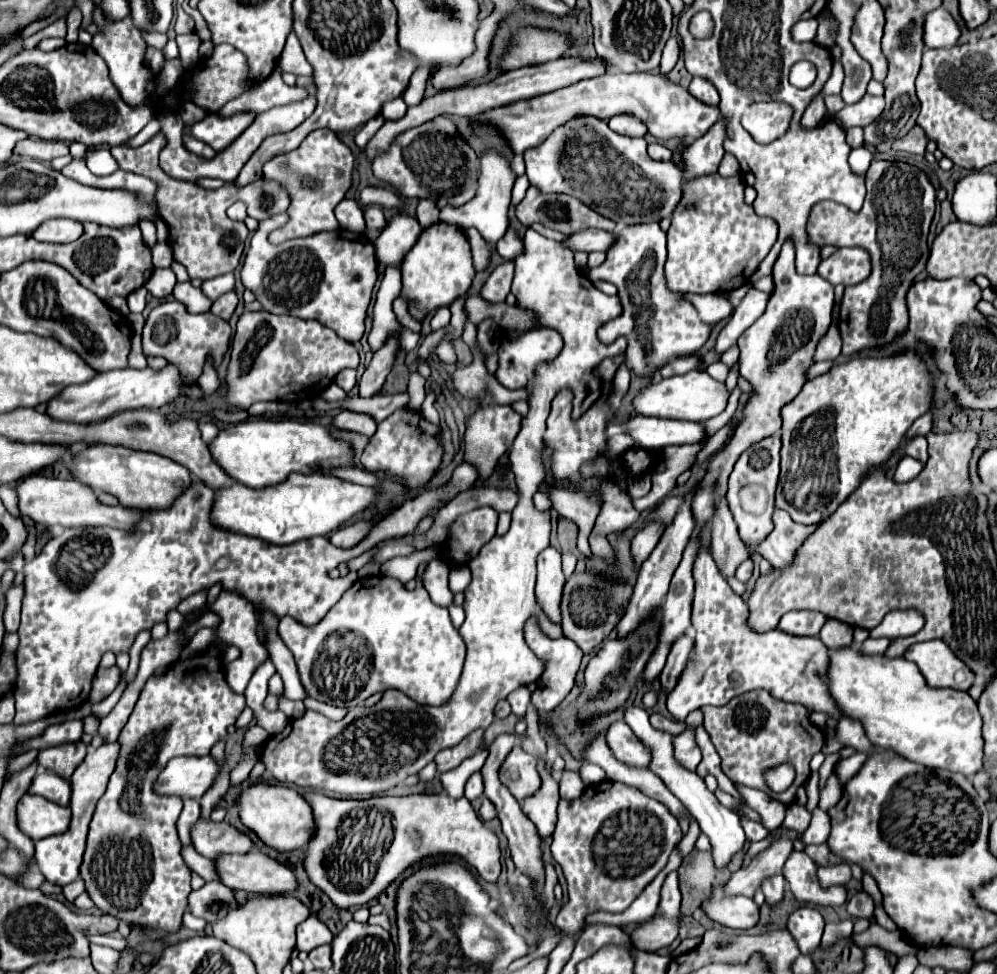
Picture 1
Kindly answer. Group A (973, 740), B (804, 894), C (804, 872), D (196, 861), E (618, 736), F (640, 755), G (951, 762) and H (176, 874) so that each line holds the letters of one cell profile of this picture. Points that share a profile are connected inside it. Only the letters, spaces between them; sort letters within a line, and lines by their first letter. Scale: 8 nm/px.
A G
B C
D
E F
H

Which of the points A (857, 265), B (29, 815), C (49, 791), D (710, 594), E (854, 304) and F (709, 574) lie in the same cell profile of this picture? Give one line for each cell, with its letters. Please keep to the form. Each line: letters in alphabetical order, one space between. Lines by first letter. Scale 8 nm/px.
A
B
C
D F
E

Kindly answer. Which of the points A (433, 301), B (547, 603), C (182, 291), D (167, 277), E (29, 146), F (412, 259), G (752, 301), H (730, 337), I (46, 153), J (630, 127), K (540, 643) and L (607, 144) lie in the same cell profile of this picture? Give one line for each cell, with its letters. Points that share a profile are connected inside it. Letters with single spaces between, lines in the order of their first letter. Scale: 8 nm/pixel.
A F
B
C
D
E I
G H
J
K
L

